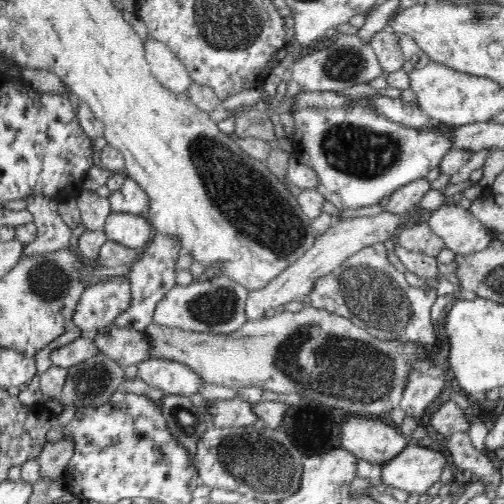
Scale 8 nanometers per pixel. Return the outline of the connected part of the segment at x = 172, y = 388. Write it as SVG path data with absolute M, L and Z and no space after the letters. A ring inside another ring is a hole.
M150 358L137 364L137 377L169 395L187 397L199 392L203 380L185 364L164 358Z

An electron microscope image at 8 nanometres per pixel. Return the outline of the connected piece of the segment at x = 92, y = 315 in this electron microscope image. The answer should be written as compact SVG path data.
M110 277L87 286L80 296L72 322L80 330L102 330L130 308L129 277Z

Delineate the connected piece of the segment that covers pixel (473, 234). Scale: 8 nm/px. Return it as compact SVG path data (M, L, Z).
M459 204L437 208L428 224L454 254L472 254L484 250L494 238L494 232L474 217L470 209Z

